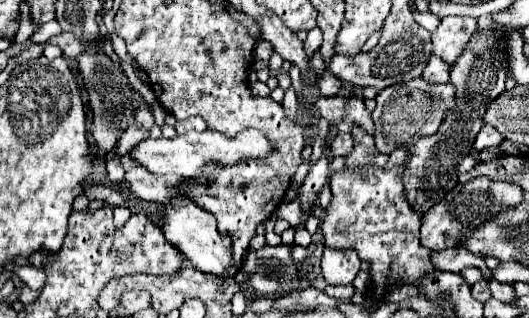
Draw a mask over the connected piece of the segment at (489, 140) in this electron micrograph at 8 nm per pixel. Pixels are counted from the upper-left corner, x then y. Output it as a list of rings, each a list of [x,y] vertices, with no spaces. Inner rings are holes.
[[[483,126],[481,132],[477,134],[473,146],[475,146],[477,152],[481,152],[481,150],[485,150],[485,148],[489,148],[489,146],[499,146],[501,140],[503,140],[503,136],[501,136],[493,126]]]

